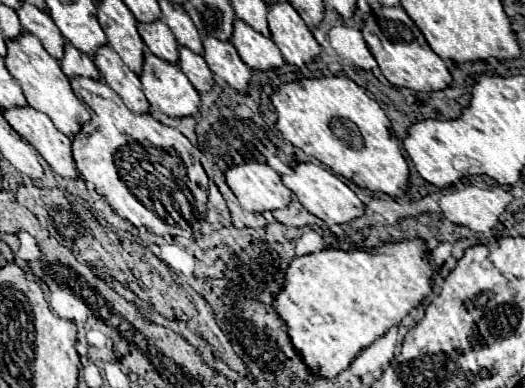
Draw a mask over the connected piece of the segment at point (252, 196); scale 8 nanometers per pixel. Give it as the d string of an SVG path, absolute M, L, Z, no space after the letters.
M248 160L228 168L224 176L230 190L248 212L284 208L292 200L292 190L282 184L278 172L268 164Z

